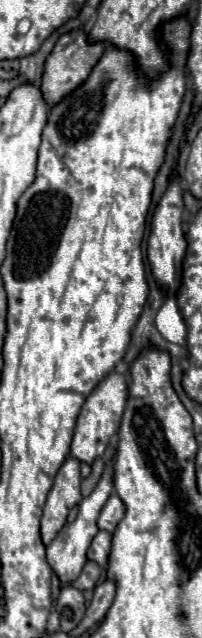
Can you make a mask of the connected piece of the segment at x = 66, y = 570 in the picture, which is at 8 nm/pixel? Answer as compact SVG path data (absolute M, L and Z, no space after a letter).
M106 469L104 475L102 475L102 479L100 479L100 483L98 483L96 489L92 491L92 495L88 495L88 497L80 503L80 509L78 509L76 519L74 519L72 523L64 525L62 531L58 533L58 537L46 547L48 563L50 563L52 571L58 575L60 583L70 583L70 581L74 581L74 579L82 573L82 569L84 569L84 565L86 565L86 549L88 549L92 537L98 533L96 517L100 515L100 509L104 507L104 501L108 499L110 491L112 491L112 469Z

